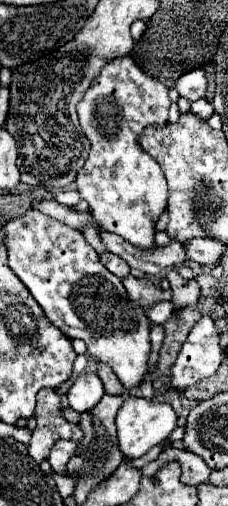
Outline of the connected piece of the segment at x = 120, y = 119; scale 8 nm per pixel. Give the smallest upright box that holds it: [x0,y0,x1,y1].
[76,57,170,251]

